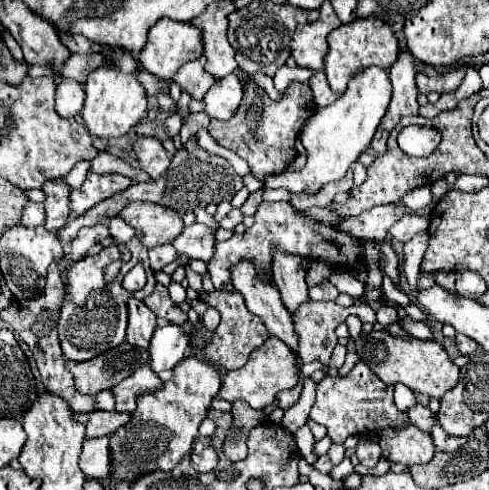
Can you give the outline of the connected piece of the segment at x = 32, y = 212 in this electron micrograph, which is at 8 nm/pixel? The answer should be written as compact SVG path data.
M29 202L21 216L23 226L45 226L45 208L39 202Z

